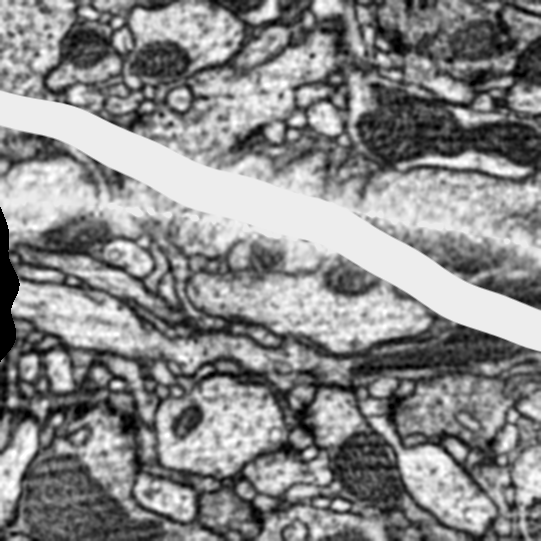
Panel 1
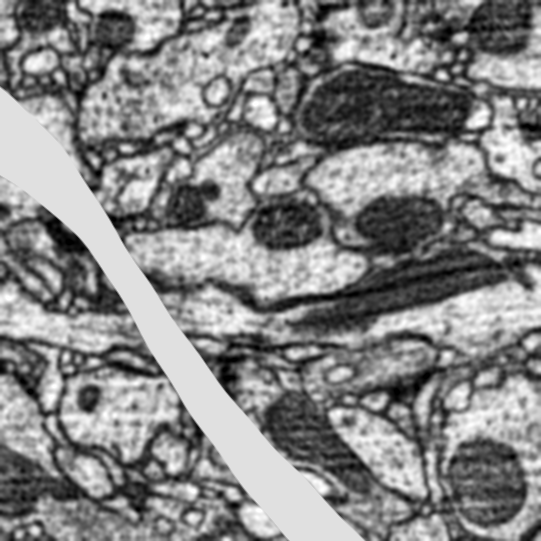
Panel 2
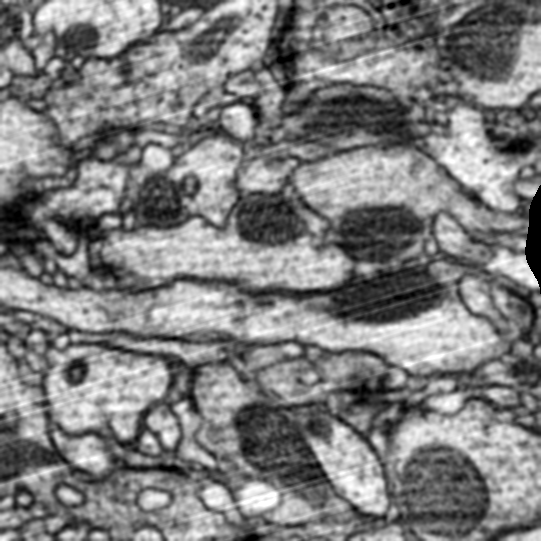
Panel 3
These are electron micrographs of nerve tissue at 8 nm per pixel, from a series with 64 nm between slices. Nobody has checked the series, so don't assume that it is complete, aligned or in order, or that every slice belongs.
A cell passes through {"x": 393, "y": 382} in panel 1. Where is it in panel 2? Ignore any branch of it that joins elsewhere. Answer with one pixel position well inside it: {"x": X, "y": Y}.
{"x": 292, "y": 354}

